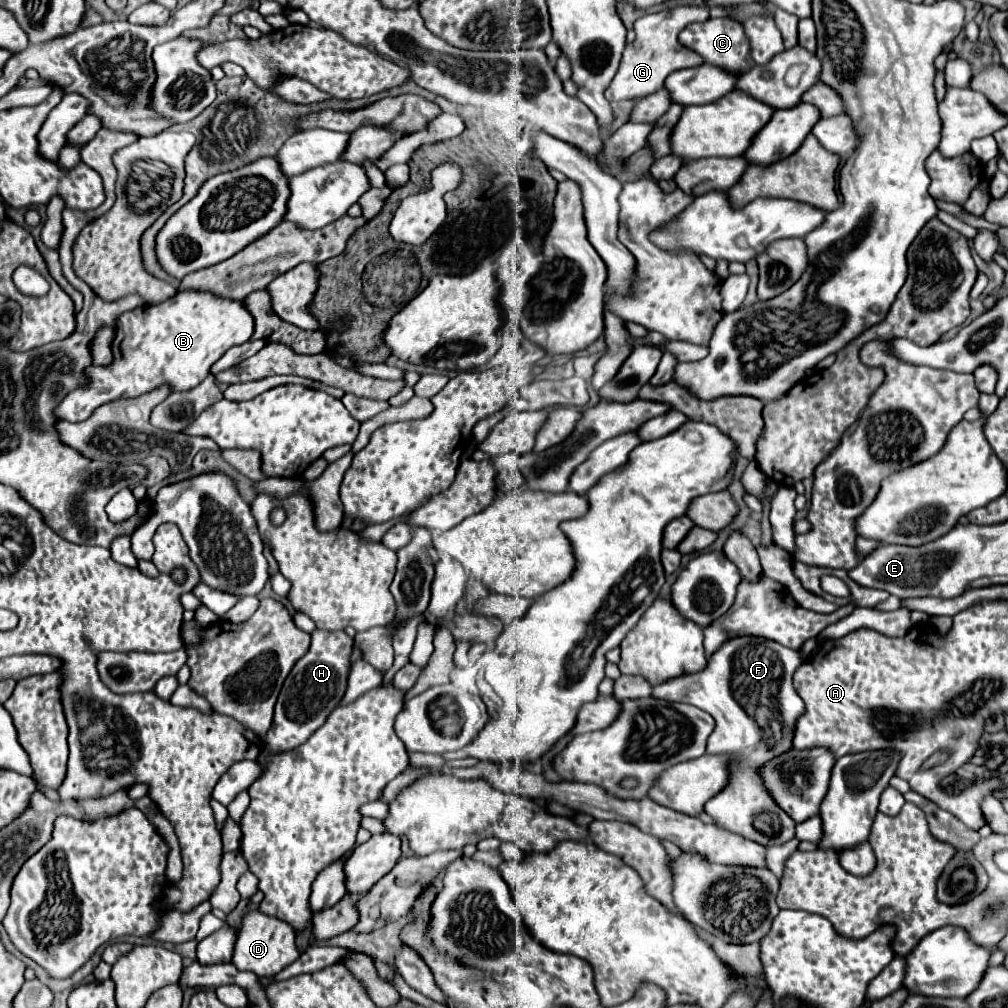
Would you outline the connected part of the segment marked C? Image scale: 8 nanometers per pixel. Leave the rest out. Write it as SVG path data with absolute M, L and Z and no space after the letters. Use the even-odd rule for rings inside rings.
M709 18L705 22L689 24L679 34L679 42L685 48L701 54L701 58L705 62L711 62L717 68L729 70L731 74L743 74L743 72L747 72L747 70L753 68L749 38L747 38L747 34L743 30L743 24L739 24L737 20L731 20L731 18Z

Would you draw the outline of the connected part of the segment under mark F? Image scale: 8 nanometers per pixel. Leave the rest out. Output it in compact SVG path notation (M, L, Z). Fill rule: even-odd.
M735 636L735 638L725 640L721 644L721 648L709 656L707 666L703 670L693 672L693 674L675 676L653 688L655 698L669 700L669 702L687 702L687 704L693 704L713 716L715 728L707 740L707 752L709 754L731 754L731 756L735 756L735 762L731 766L733 776L731 776L729 786L725 786L723 792L719 792L715 798L711 798L711 802L705 804L705 812L715 820L715 824L719 828L735 832L735 834L743 834L745 838L759 842L763 846L779 846L795 836L795 822L767 794L767 790L763 788L761 778L757 774L757 768L763 762L767 762L767 758L773 758L775 754L791 748L791 734L795 730L795 720L805 710L803 700L799 698L799 694L795 692L793 682L791 682L791 676L799 664L801 664L801 660L799 660L797 650L789 650L775 640L761 638L761 636ZM763 704L767 704L767 716L771 716L771 720L773 720L771 742L765 740L765 730L759 726L759 722L755 718L757 706L763 706Z

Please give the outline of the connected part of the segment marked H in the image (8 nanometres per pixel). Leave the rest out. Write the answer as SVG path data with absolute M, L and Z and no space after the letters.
M313 630L311 646L303 658L297 660L293 670L283 682L281 694L275 704L275 720L263 740L263 744L273 752L293 750L301 746L339 706L339 700L347 688L349 674L349 654L353 640L343 630Z

